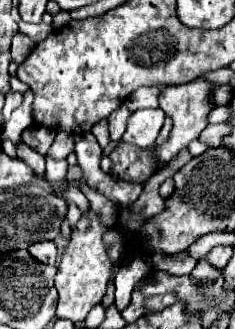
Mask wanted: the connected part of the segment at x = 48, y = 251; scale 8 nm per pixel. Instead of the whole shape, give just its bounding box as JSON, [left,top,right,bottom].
[30,242,56,264]

